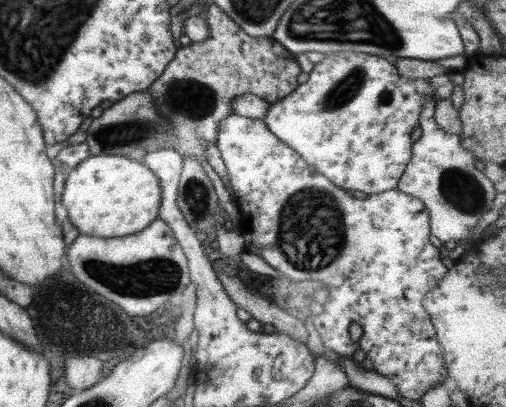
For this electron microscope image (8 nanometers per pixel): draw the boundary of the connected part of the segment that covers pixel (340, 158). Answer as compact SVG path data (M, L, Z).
M329 52L323 60L314 64L305 84L297 85L279 102L268 104L263 121L279 140L339 188L377 194L398 188L399 179L411 160L411 133L419 125L425 100L438 100L429 78L403 77L393 60L380 56L361 52Z

